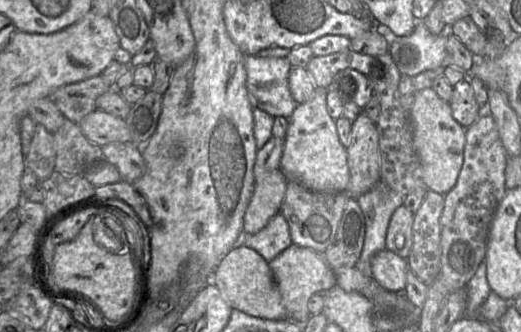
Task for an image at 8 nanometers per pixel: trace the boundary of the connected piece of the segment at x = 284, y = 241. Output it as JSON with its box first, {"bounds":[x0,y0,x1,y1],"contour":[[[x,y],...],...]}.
{"bounds":[234,212,292,263],"contour":[[[279,212],[258,233],[242,232],[234,247],[244,245],[254,249],[269,263],[292,244],[289,225]]]}

